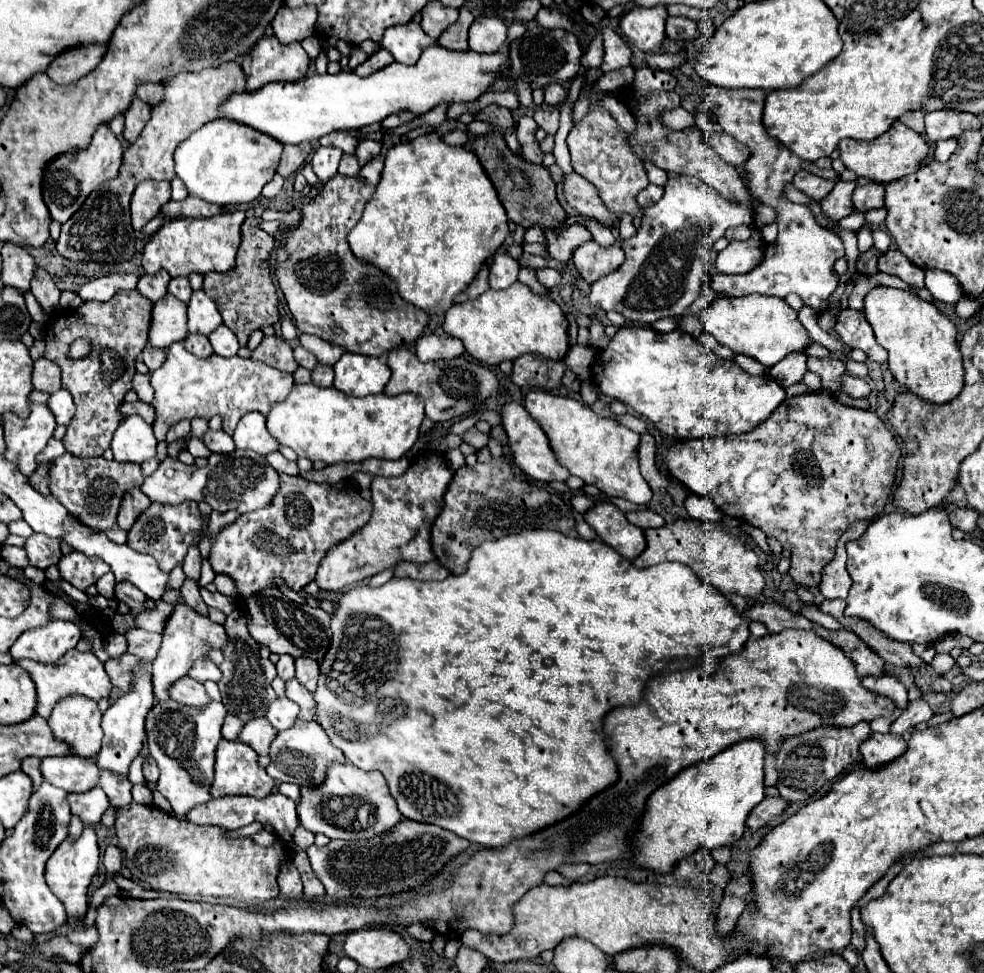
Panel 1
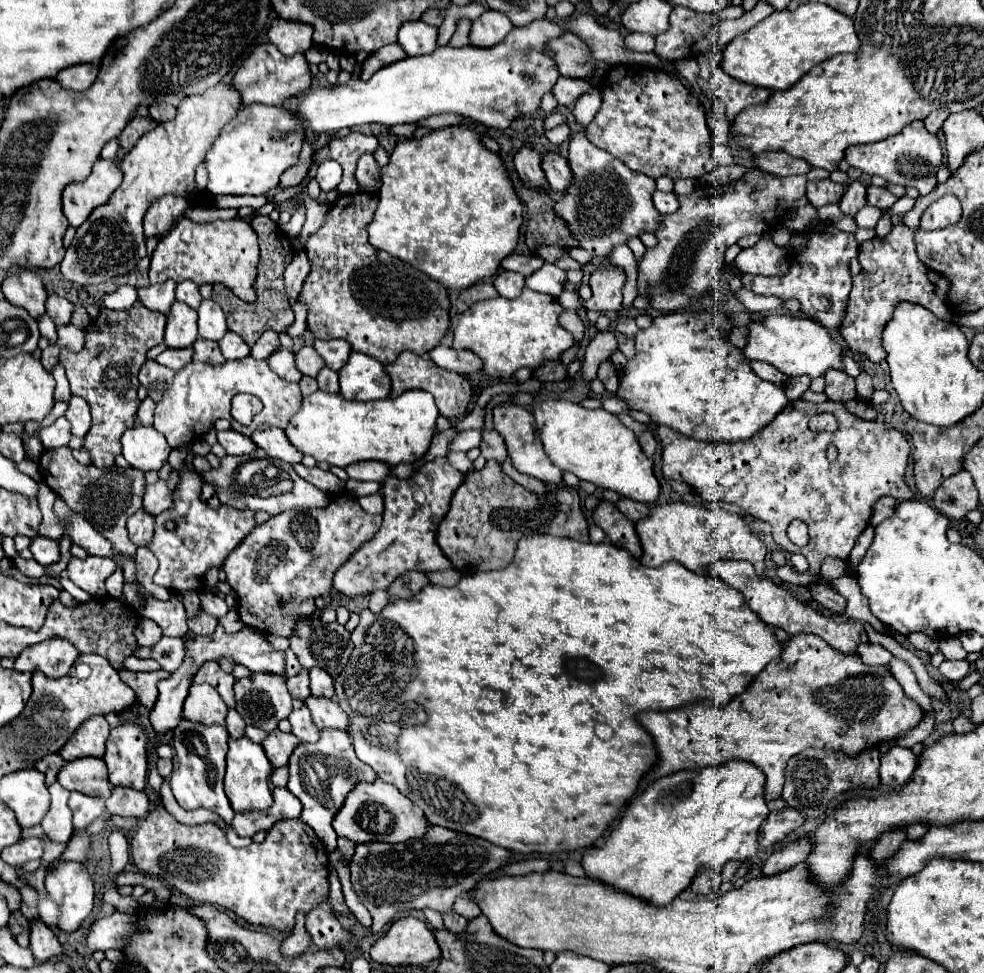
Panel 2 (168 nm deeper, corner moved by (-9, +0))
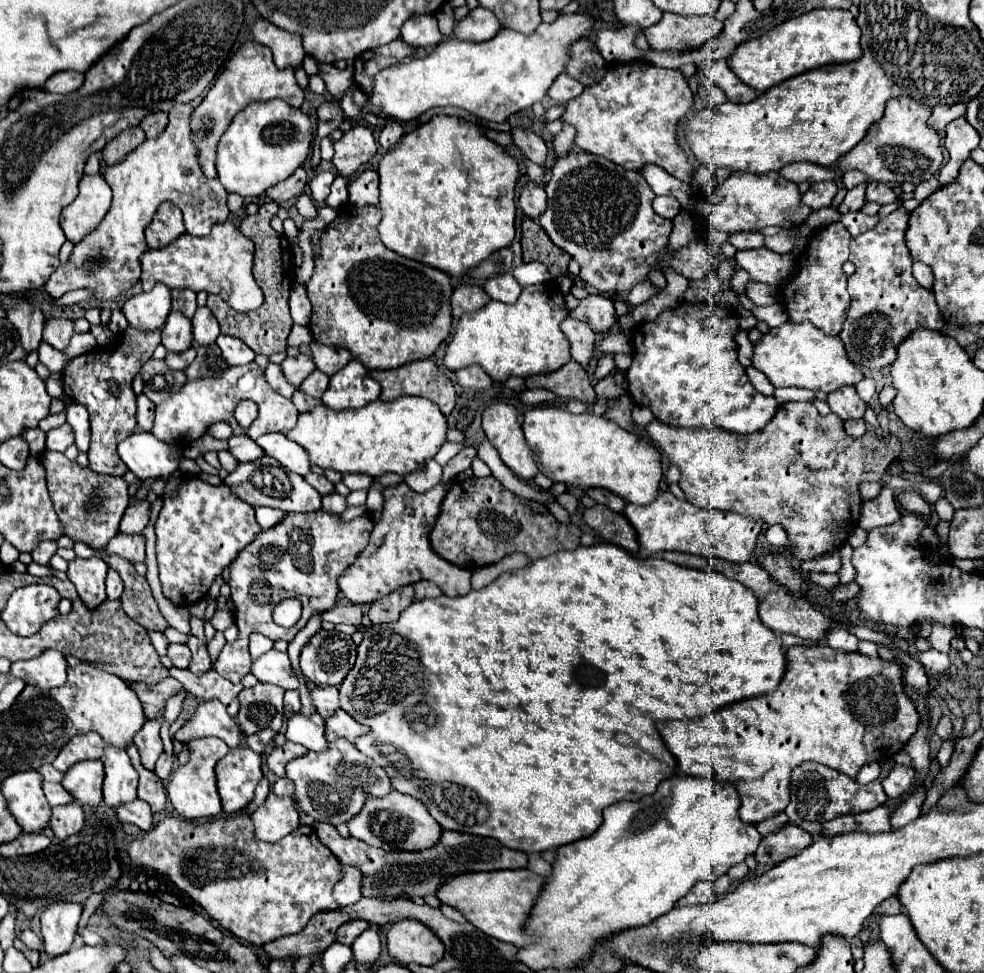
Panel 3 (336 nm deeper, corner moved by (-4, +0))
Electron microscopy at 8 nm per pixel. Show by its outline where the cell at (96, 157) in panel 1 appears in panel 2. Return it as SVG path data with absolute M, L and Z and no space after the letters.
M98 158L92 168L92 174L86 180L68 184L62 194L62 204L70 226L78 228L96 206L108 202L120 182L122 170L116 160Z

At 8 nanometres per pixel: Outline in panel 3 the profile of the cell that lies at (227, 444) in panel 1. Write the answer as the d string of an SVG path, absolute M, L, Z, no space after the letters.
M247 434L241 436L231 436L229 438L229 452L239 460L239 462L255 462L265 456L263 448L255 444Z

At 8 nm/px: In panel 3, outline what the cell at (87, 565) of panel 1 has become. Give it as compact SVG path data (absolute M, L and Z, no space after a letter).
M75 558L69 562L67 576L75 584L83 604L87 608L99 608L105 596L107 564L99 558Z

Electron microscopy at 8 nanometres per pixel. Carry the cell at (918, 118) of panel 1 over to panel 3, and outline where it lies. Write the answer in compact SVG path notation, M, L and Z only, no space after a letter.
M965 104L939 106L939 108L933 110L933 114L931 114L931 118L929 118L929 124L931 124L931 128L935 128L937 132L943 132L949 122L957 120L959 116L965 116L965 110L967 110Z

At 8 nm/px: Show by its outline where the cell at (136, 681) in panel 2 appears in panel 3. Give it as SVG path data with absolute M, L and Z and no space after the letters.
M169 676L167 680L161 680L159 684L155 684L155 688L147 688L147 684L131 684L131 688L135 690L135 694L143 704L145 718L157 720L157 716L165 710L167 700L179 690L183 690L183 684L179 684L179 680Z

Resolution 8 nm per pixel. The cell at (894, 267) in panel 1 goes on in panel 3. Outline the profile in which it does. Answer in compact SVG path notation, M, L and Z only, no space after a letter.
M901 206L883 218L875 230L851 238L851 256L855 274L849 278L851 308L839 338L843 340L849 358L863 368L891 366L897 346L917 328L941 330L943 316L931 296L931 290L921 288L911 276L911 256L905 246L905 230L909 212Z

